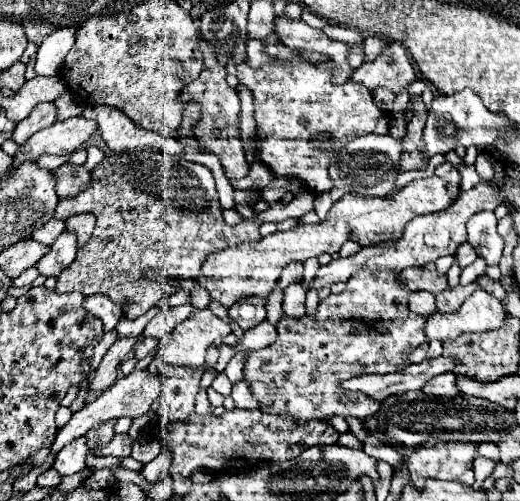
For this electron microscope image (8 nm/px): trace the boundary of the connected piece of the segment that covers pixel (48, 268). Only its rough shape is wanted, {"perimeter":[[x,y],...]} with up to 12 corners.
{"perimeter":[[63,231],[37,263],[45,277],[57,277],[73,263],[77,239]]}

